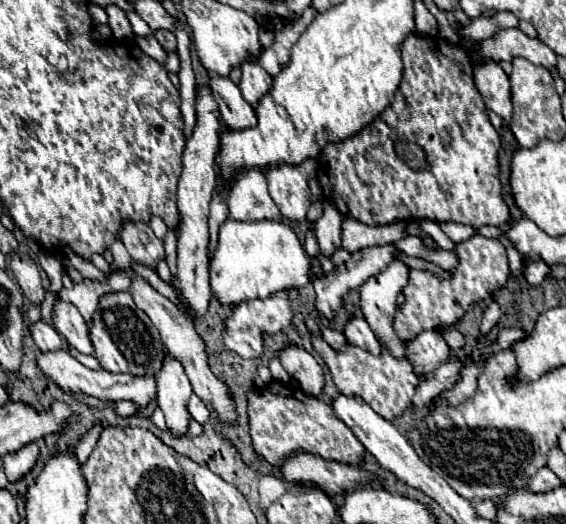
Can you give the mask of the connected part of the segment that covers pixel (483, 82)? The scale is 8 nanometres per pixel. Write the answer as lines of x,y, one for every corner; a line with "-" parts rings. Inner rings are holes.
485,61
473,67
473,79
477,91
481,93
485,105
495,111
505,123
511,121
513,106
511,103
510,81
499,63

